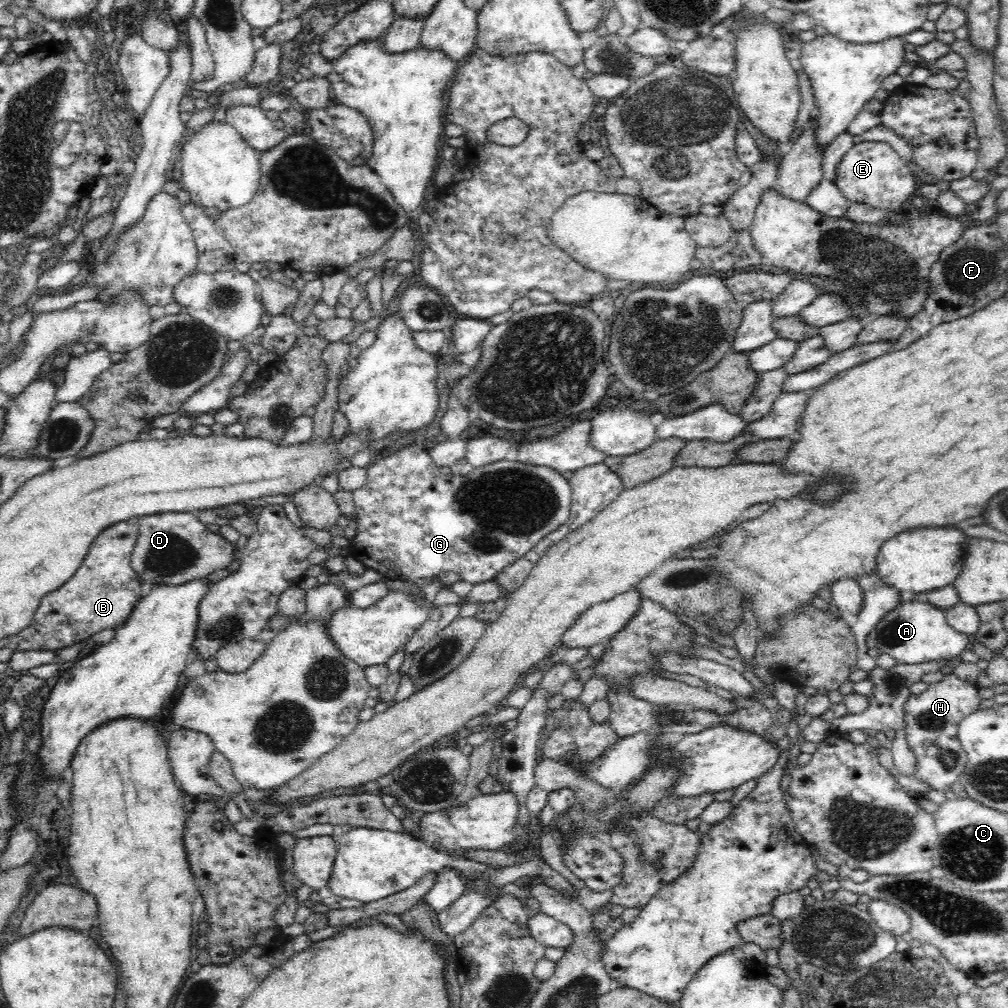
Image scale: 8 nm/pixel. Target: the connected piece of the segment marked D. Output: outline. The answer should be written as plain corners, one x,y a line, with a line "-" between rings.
195,512
154,514
138,518
139,535
132,554
132,568
140,576
142,597
148,594
152,585
179,585
196,579
206,579
209,574
227,568
234,559
240,559
239,550
226,541
220,533
212,533
206,524
196,517

